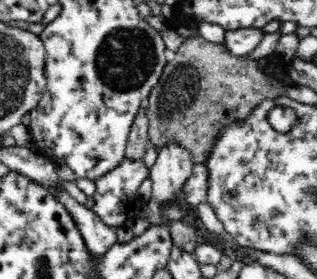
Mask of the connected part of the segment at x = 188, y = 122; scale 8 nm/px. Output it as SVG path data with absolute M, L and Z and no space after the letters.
M198 32L182 42L172 60L169 60L162 72L161 79L155 84L146 101L146 116L149 123L149 141L156 153L164 146L175 143L190 152L194 165L208 161L219 135L229 125L246 120L252 110L264 100L272 100L278 96L287 96L288 88L296 86L286 71L286 64L292 60L284 60L278 55L267 56L258 60L248 59L248 55L230 54L224 44L214 44L202 38Z

